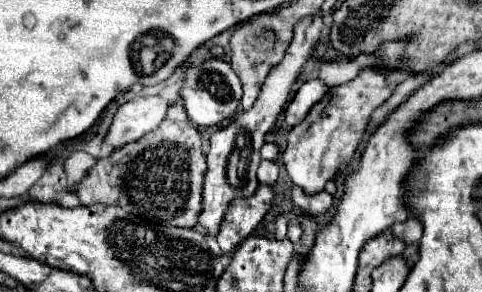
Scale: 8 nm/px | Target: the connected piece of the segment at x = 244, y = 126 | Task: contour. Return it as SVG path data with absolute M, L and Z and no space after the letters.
M322 16L302 18L296 24L294 40L288 48L288 54L282 58L280 66L272 74L268 74L268 80L262 86L262 92L260 92L260 98L256 100L256 106L248 112L238 112L236 122L232 122L224 130L218 130L212 134L210 152L208 152L208 170L204 174L202 212L198 216L198 224L206 228L206 236L218 236L220 224L222 224L228 208L232 206L232 200L248 198L254 194L254 190L258 186L256 168L260 164L260 148L264 144L264 136L274 126L280 110L284 110L290 88L296 82L304 62L310 58L314 44L320 38L320 30L322 30Z

